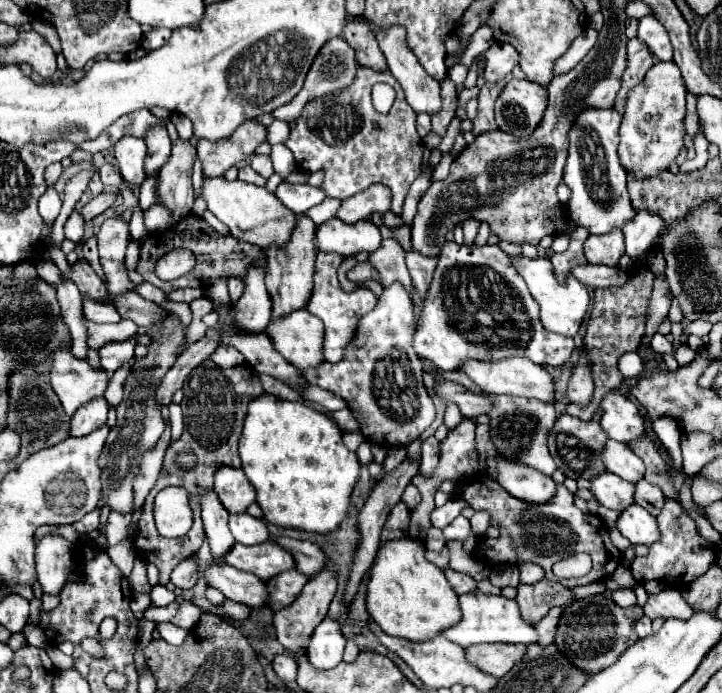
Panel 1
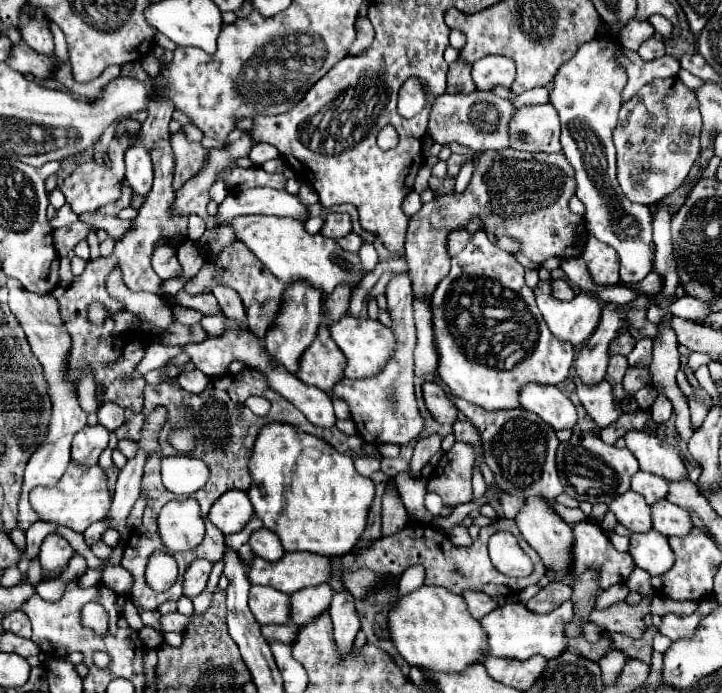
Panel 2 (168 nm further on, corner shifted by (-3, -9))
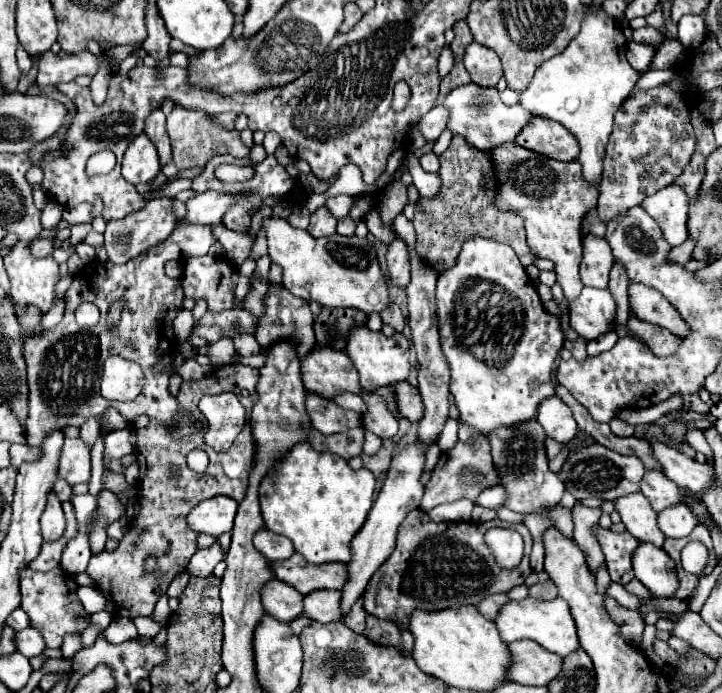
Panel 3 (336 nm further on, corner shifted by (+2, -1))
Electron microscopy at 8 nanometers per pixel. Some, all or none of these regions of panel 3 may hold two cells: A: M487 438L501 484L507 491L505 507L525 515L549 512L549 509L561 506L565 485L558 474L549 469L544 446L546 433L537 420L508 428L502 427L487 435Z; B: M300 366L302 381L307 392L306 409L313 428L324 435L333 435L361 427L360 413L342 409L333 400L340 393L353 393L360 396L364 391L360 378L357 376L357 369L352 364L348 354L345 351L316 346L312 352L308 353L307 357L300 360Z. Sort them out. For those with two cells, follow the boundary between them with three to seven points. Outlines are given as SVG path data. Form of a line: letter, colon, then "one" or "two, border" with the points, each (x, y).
A: one
B: two, border (307, 392), (314, 392), (332, 400)

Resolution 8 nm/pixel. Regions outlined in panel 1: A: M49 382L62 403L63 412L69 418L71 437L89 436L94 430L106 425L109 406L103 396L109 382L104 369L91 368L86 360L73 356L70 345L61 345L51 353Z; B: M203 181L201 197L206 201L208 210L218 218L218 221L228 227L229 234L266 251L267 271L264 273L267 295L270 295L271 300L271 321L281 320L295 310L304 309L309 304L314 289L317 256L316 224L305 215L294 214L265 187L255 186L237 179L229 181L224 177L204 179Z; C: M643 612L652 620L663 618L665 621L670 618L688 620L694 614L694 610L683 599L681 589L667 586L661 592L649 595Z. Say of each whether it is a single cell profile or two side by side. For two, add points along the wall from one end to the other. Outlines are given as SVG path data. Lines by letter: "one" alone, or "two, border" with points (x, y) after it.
A: two, border (102, 397), (98, 396), (84, 403), (70, 418)
B: two, border (299, 215), (288, 241), (281, 247), (271, 246), (265, 250)
C: one

